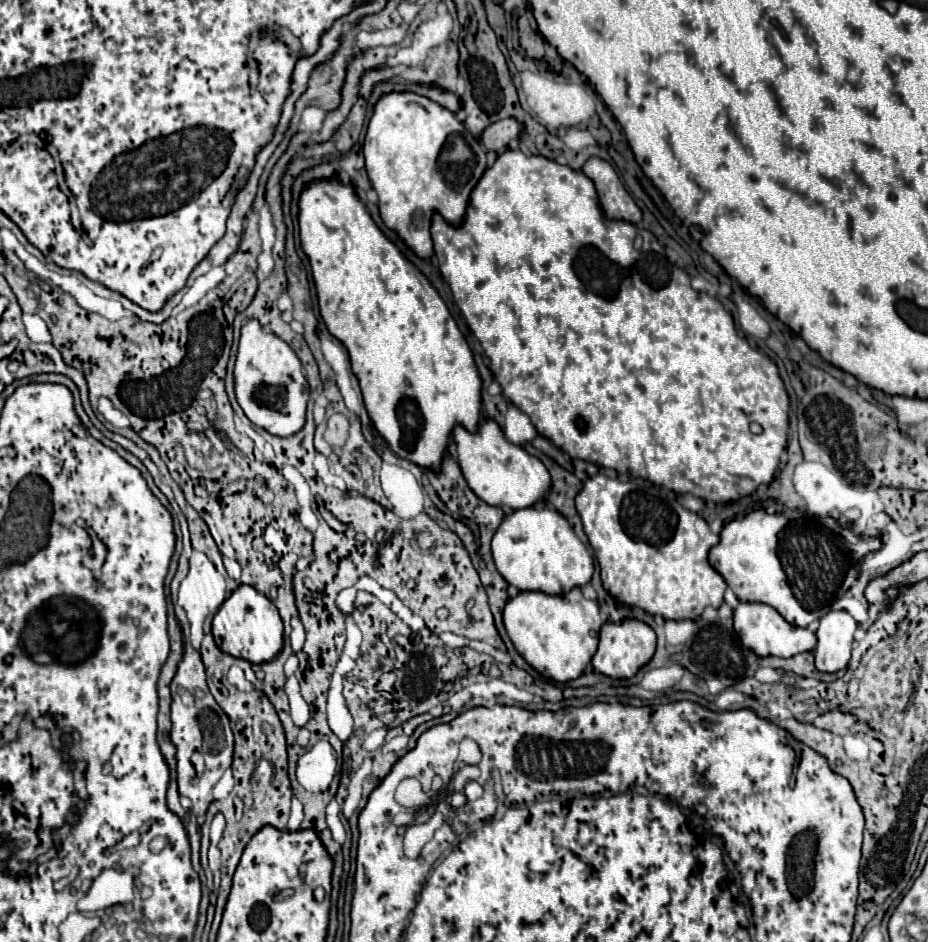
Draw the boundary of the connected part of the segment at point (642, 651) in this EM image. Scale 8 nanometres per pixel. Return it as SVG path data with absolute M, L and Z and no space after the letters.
M624 619L622 623L604 623L600 631L598 651L592 657L592 665L598 673L610 679L630 679L652 659L654 651L656 651L656 633L646 623L634 619Z

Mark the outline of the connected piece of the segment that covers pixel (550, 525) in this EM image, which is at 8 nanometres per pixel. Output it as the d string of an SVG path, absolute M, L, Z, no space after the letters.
M528 507L518 509L510 517L504 517L494 539L492 539L492 555L500 575L508 585L514 585L518 591L542 591L548 595L564 595L572 587L584 587L594 573L594 559L588 553L588 547L576 537L574 529L568 521L548 507Z

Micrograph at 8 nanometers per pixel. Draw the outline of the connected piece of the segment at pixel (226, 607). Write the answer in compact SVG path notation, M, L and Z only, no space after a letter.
M240 585L220 607L212 621L212 633L216 645L238 659L246 659L250 663L262 665L272 661L284 647L282 639L282 619L272 601L268 601L262 593L258 593L250 585Z

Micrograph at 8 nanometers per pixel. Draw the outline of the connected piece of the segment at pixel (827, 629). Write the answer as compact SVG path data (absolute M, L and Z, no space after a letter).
M830 611L820 619L816 637L816 669L822 673L836 673L846 669L850 661L850 645L858 623L846 611Z

